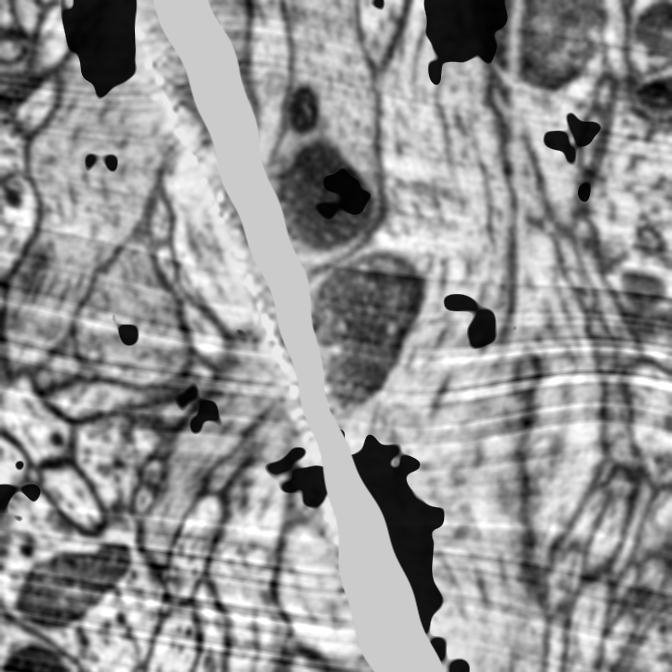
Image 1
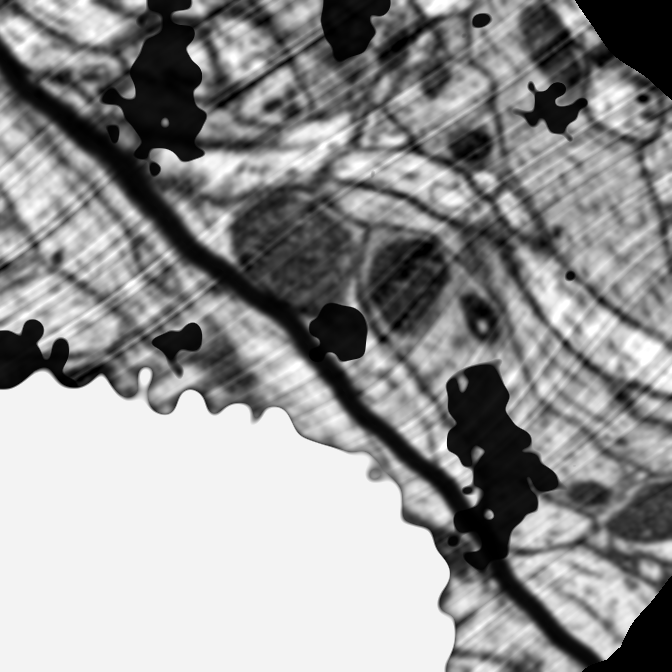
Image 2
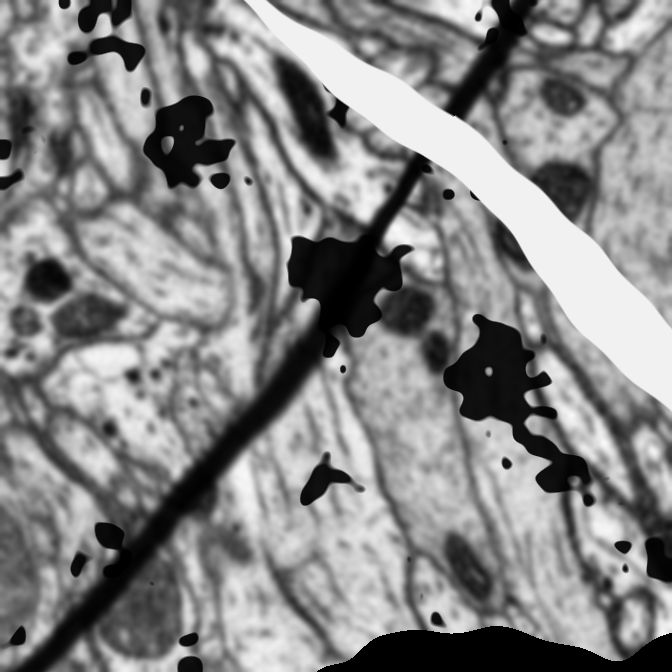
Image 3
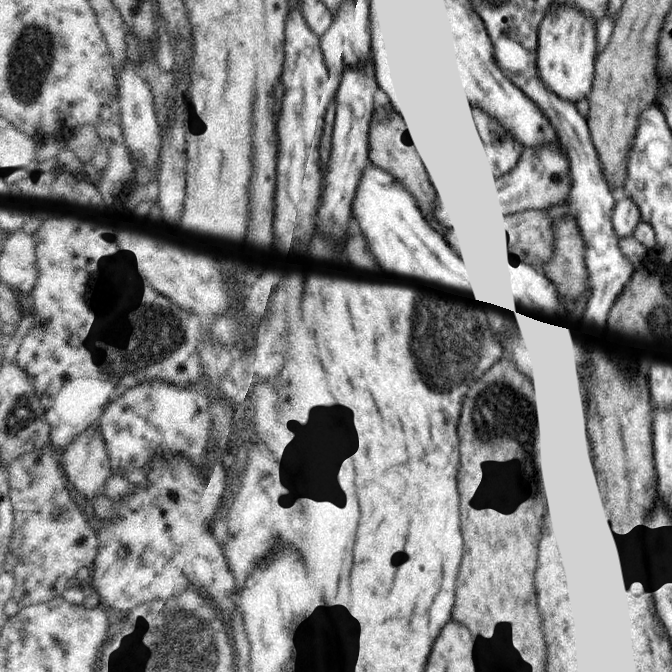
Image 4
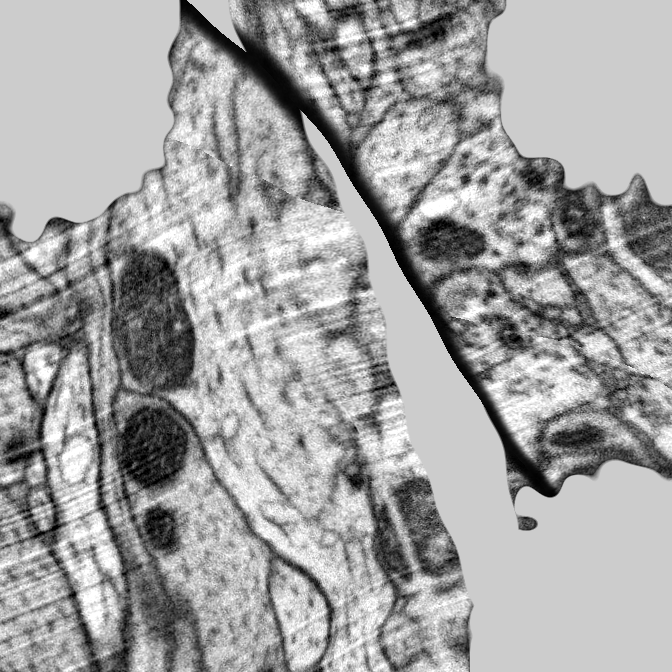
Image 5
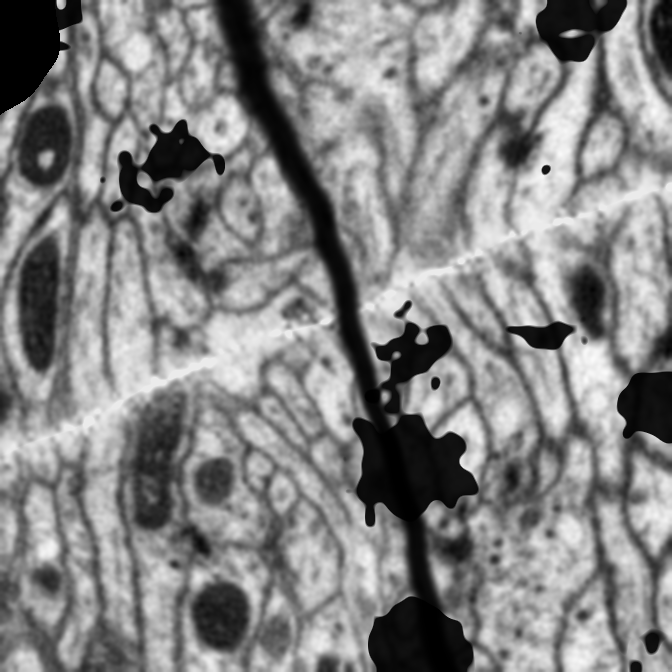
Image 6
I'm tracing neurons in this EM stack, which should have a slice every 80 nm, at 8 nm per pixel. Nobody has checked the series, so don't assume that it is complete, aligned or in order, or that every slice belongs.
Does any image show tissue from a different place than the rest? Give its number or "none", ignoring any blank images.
6

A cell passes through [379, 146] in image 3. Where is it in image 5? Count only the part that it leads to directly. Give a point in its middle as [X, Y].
[44, 245]

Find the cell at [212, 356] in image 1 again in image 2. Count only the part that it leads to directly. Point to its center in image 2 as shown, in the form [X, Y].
[379, 132]

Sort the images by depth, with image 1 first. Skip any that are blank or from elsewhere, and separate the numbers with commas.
1, 5, 2, 4, 3

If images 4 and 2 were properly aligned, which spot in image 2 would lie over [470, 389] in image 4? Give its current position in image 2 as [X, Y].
[358, 279]

